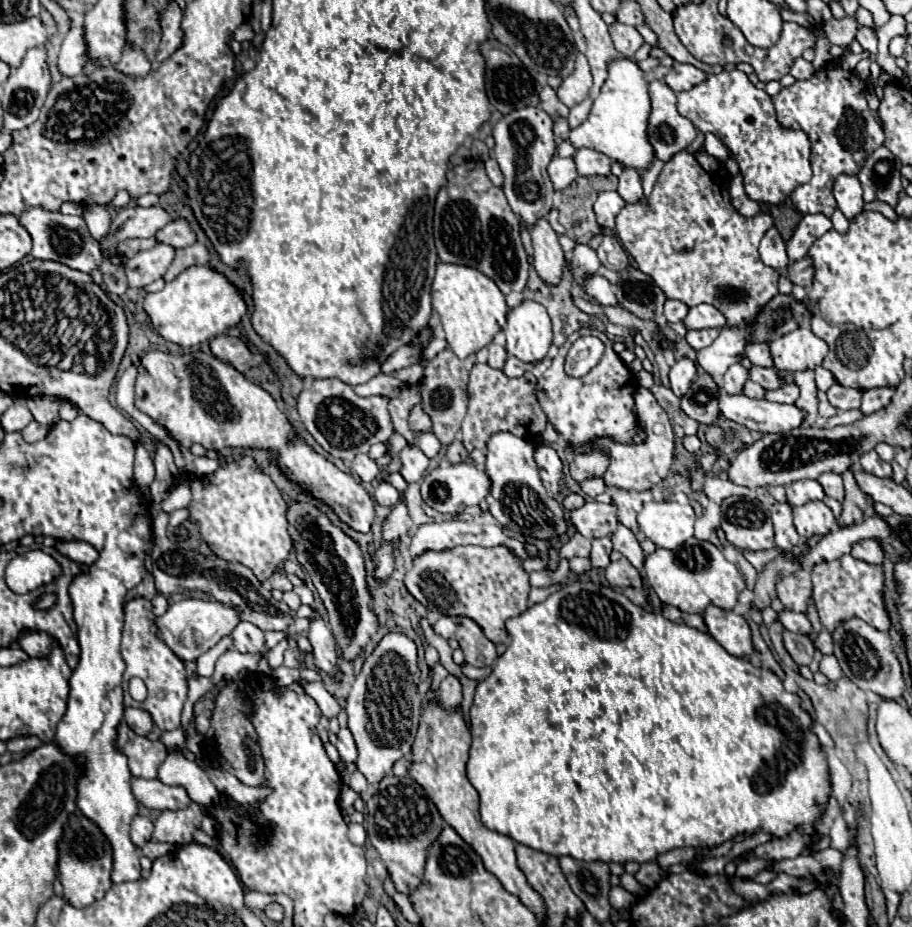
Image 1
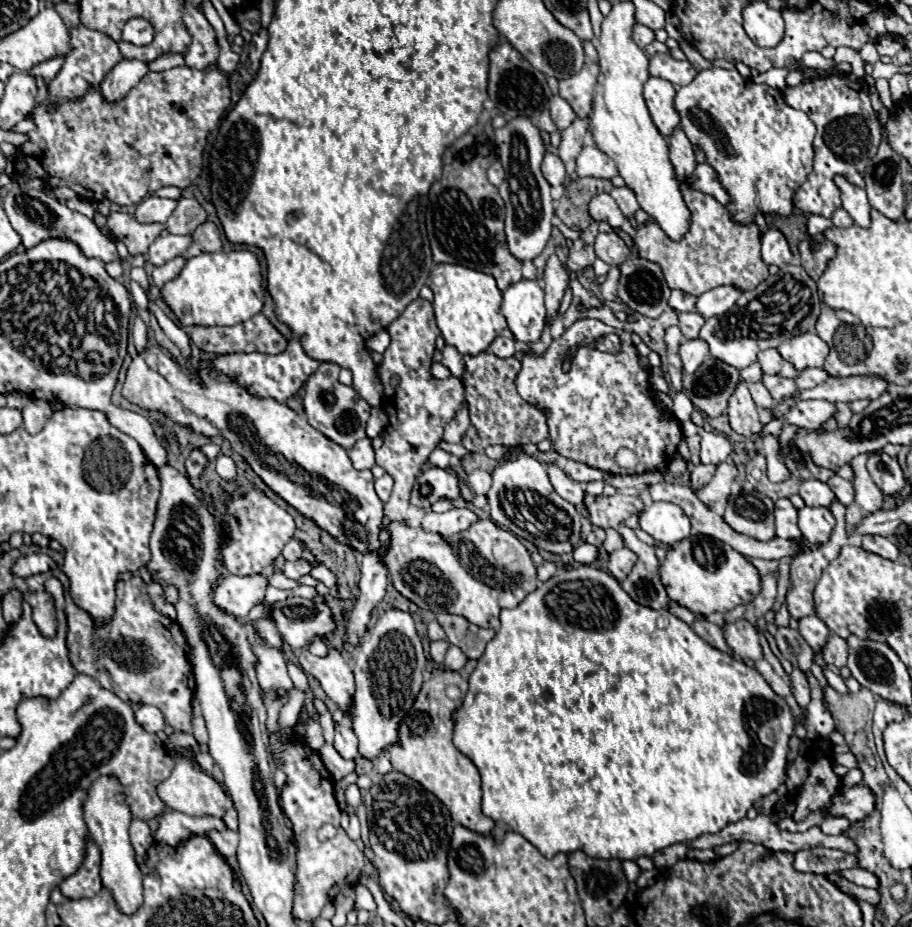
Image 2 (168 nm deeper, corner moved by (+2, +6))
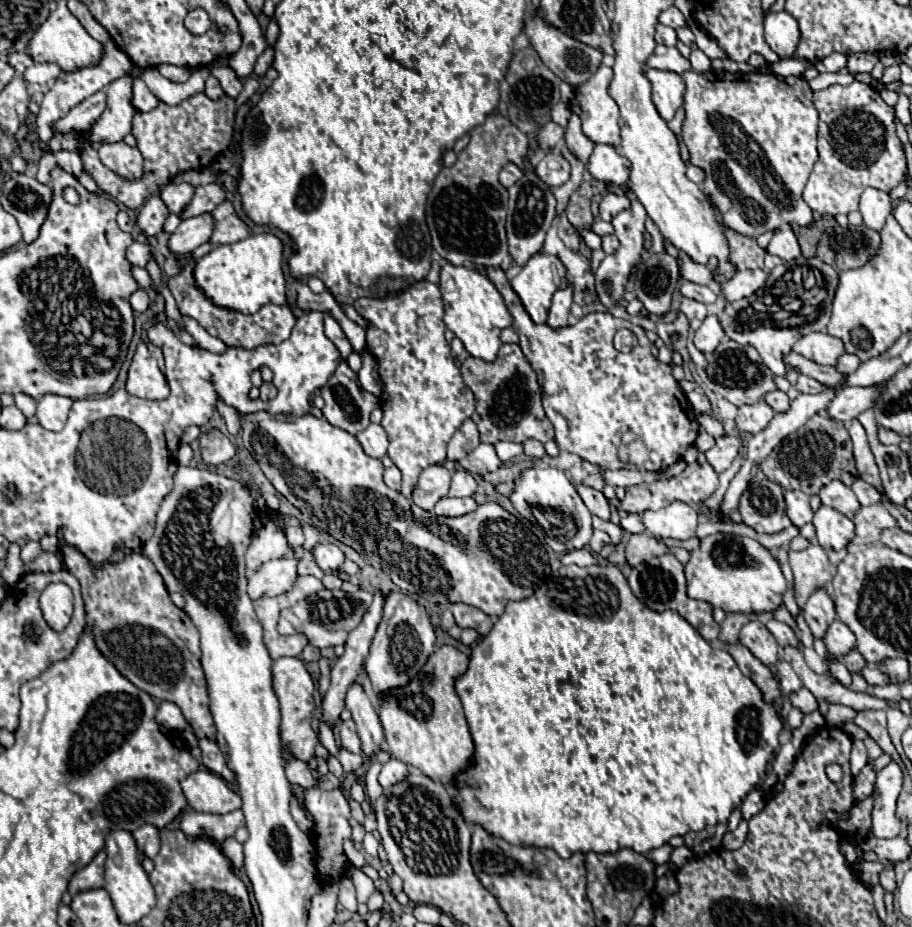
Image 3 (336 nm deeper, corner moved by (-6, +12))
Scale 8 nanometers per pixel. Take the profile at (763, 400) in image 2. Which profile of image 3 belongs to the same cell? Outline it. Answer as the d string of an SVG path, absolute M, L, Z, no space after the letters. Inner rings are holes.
M772 391L772 393L768 393L766 403L768 403L776 413L786 413L788 407L790 407L790 399L788 399L788 395L786 395L784 391Z

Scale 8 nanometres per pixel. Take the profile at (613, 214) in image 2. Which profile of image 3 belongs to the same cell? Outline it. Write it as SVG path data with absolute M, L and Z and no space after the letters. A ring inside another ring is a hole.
M608 193L602 201L600 201L600 219L604 221L612 221L612 217L616 217L620 211L628 209L630 199L628 197L620 197L614 193Z

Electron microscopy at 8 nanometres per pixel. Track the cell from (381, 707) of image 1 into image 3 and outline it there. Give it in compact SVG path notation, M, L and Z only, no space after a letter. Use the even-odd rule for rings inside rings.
M390 591L384 599L384 613L378 625L378 631L372 639L370 655L364 663L364 669L372 681L372 687L378 697L392 687L406 685L424 665L424 661L434 651L434 627L422 605L418 605L410 595L402 591Z

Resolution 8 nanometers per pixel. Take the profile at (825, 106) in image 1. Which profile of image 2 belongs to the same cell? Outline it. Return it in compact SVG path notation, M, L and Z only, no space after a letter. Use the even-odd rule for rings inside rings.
M832 73L826 77L804 79L796 87L786 87L784 101L794 109L804 111L818 129L814 139L814 169L796 191L794 207L802 213L830 217L838 207L842 207L834 177L844 175L850 183L864 187L864 167L868 159L876 155L880 143L880 123L870 105L868 87L856 77Z

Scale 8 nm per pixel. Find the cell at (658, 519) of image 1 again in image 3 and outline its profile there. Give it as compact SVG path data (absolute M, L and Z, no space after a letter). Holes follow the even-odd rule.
M674 501L658 511L646 511L642 515L644 527L652 537L690 539L696 535L698 511L690 505Z

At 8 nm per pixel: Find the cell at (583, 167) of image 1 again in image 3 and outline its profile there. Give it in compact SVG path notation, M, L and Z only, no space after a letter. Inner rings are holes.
M596 145L588 161L588 171L594 179L608 185L624 185L630 177L630 161L618 155L612 145Z

